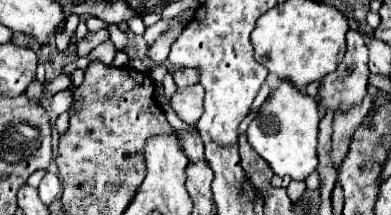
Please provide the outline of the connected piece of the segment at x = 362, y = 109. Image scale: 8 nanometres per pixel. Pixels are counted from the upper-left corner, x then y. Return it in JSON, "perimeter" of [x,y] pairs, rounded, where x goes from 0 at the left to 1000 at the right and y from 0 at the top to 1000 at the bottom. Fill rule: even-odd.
{"perimeter":[[[946,437],[931,447],[926,484],[900,493],[895,512],[864,512],[854,530],[854,679],[849,679],[849,744],[864,772],[864,753],[875,753],[875,735],[885,726],[890,670],[895,670],[895,623],[905,623],[916,567],[941,530],[951,493],[951,456]]]}

